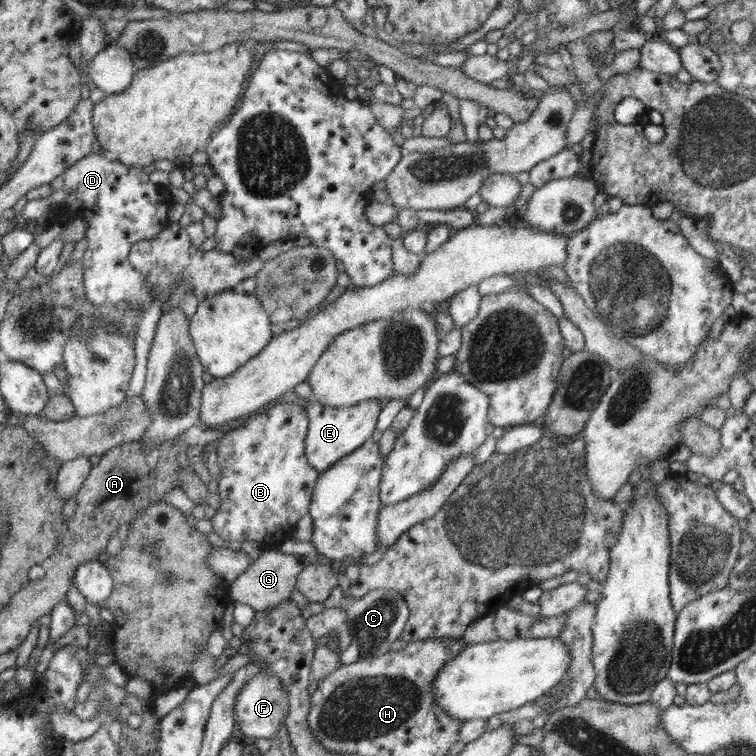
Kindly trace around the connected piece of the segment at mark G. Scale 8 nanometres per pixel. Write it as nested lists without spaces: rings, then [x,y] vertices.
[[[280,550],[264,552],[228,585],[230,600],[234,603],[247,604],[258,612],[273,608],[290,598],[296,589],[296,577],[311,563],[306,555],[288,555]]]

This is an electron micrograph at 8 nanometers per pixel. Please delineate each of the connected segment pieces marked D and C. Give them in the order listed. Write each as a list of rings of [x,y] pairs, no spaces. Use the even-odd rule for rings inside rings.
[[[91,153],[76,162],[74,166],[54,179],[48,186],[51,190],[64,188],[71,190],[63,200],[59,208],[50,211],[51,224],[57,223],[62,226],[75,218],[83,218],[87,222],[85,231],[88,248],[83,255],[83,281],[86,299],[94,305],[128,303],[132,309],[136,307],[147,308],[150,306],[150,299],[154,297],[153,288],[145,281],[143,274],[138,272],[130,263],[130,255],[135,250],[136,244],[141,240],[150,240],[159,236],[171,220],[168,213],[174,202],[168,188],[160,187],[152,183],[149,174],[144,173],[139,167],[126,167],[118,162],[108,161],[104,154]]]
[[[374,590],[359,599],[346,597],[340,608],[347,614],[346,624],[352,635],[352,642],[347,646],[346,651],[338,653],[344,665],[380,657],[391,651],[393,643],[399,639],[405,629],[409,617],[406,601],[398,593],[390,590]]]

